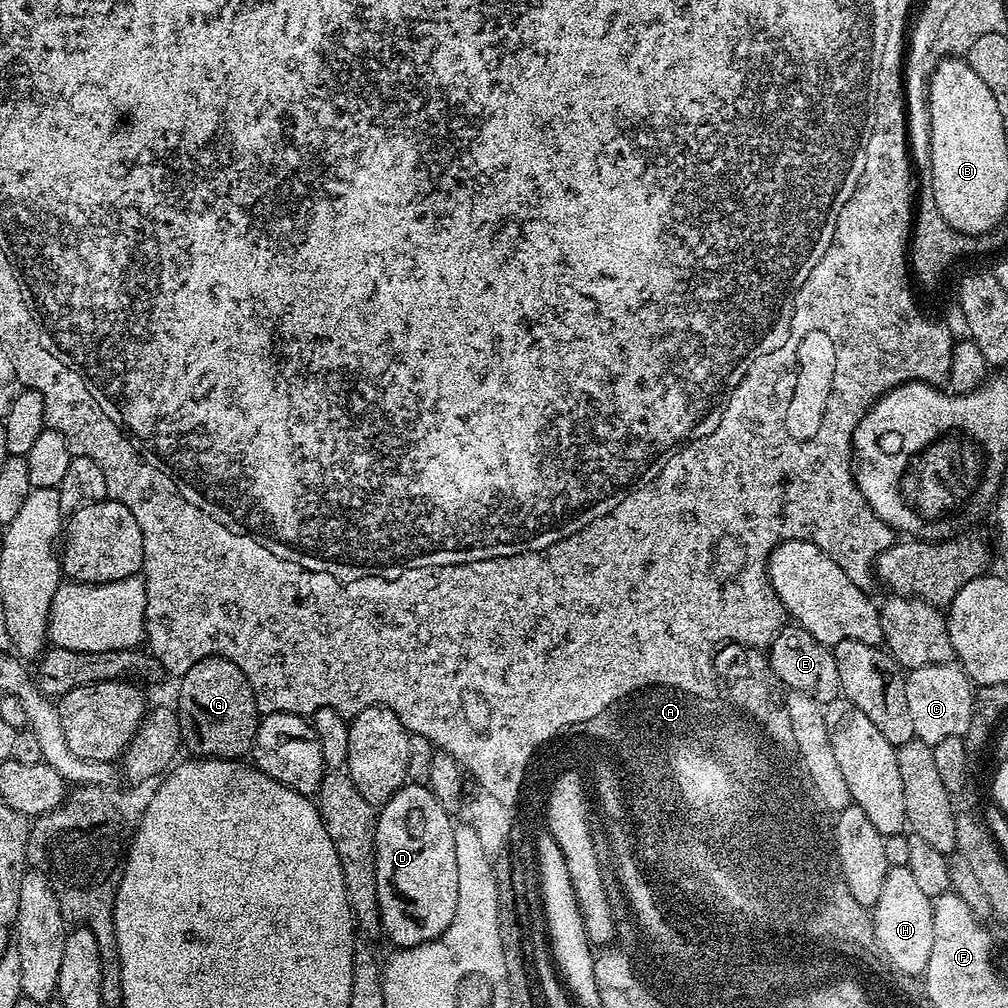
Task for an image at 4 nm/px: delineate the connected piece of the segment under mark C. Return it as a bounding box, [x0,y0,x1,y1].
[906,663,974,744]

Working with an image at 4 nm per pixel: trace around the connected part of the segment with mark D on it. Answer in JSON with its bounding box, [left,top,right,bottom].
[376,783,458,949]

